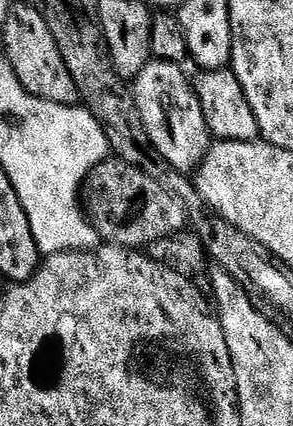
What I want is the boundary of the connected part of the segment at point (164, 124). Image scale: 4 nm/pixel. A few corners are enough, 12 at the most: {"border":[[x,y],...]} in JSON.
{"border":[[151,59],[132,80],[144,135],[193,173],[212,145],[195,85]]}

